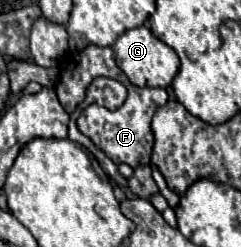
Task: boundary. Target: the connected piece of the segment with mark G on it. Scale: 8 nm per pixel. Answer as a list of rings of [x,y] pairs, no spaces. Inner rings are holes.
[[[134,27],[118,37],[118,41],[112,45],[112,51],[116,55],[118,67],[124,71],[124,75],[130,79],[130,83],[138,87],[170,87],[172,79],[176,77],[180,69],[180,59],[172,47],[156,39],[148,27]]]

